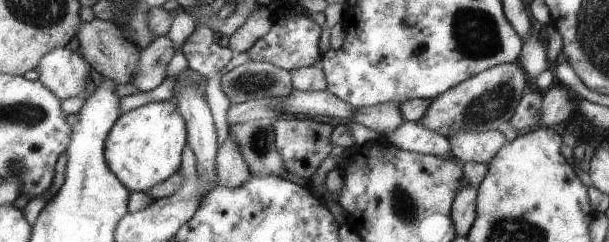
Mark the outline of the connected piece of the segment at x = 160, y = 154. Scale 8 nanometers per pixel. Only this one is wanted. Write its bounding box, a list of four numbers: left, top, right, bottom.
[104,101,186,193]

